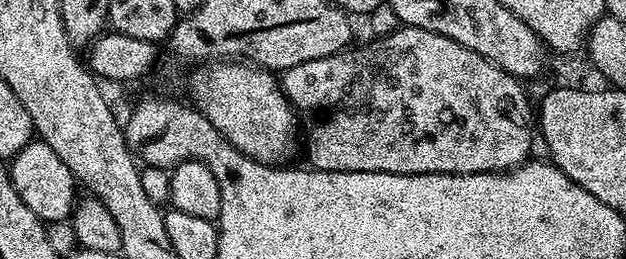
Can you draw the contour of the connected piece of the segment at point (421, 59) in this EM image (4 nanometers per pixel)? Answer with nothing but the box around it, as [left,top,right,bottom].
[279,27,535,175]

